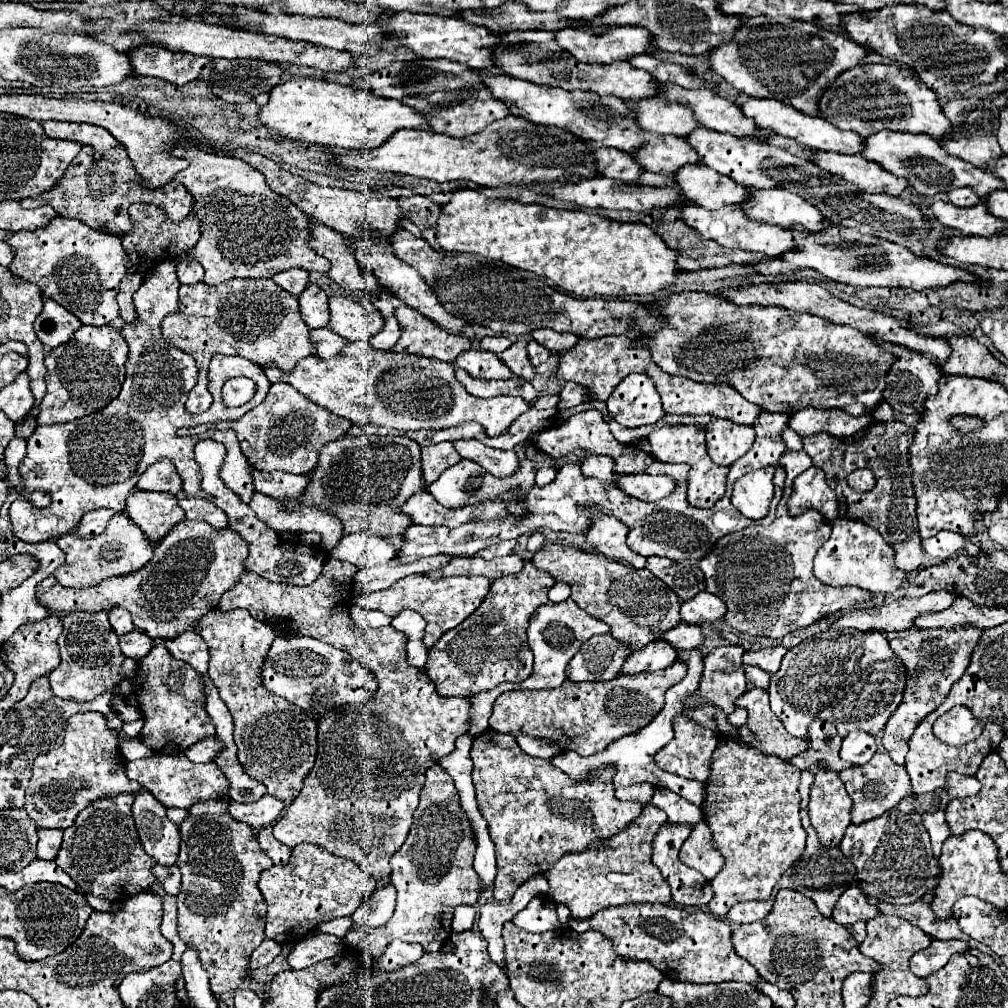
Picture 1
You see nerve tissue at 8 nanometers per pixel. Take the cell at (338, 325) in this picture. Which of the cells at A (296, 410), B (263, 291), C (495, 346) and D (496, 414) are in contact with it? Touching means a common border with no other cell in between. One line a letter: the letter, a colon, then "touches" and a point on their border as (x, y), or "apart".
A: apart
B: apart
C: apart
D: touches (359, 340)

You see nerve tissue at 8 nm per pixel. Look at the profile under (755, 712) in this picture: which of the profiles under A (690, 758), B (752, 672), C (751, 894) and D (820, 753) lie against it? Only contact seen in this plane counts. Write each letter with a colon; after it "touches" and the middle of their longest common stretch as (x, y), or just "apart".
A: apart
B: touches (757, 687)
C: touches (769, 754)
D: touches (802, 751)

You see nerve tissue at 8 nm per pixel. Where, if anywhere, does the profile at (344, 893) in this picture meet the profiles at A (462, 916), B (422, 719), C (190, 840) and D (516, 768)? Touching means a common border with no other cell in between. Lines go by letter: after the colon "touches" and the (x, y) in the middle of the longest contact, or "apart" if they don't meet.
A: apart
B: touches (340, 856)
C: touches (263, 898)
D: apart

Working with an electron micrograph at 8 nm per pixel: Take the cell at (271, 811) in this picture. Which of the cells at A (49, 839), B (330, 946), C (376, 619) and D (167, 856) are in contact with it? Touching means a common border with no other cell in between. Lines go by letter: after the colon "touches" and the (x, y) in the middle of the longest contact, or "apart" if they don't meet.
A: apart
B: apart
C: apart
D: apart

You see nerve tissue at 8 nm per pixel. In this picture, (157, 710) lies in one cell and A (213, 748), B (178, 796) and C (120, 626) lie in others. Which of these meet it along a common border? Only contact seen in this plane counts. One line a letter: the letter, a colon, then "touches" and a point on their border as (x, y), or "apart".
A: touches (197, 740)
B: touches (169, 753)
C: apart

